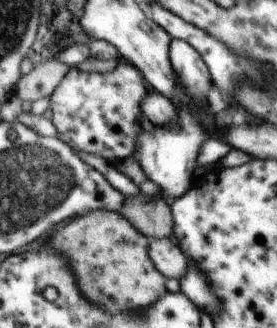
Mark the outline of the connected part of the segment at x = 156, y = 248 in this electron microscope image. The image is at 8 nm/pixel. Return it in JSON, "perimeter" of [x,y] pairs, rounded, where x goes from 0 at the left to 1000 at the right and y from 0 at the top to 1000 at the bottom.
{"perimeter":[[[538,729],[538,784],[560,820],[574,823],[599,851],[653,851],[682,820],[679,790],[643,747],[610,729]]]}

